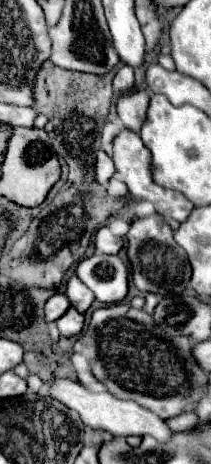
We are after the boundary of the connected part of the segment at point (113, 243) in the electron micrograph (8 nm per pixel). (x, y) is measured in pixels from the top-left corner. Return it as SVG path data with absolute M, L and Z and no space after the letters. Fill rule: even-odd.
M106 226L100 228L94 236L94 244L96 244L96 252L102 254L118 254L124 246L124 238L116 238Z

